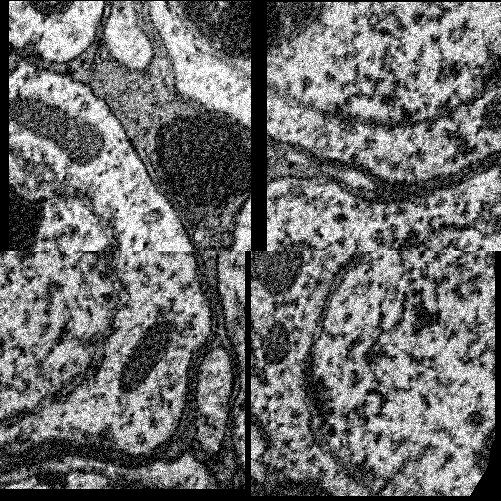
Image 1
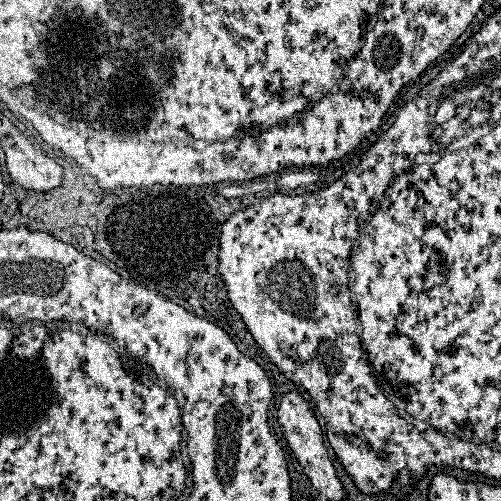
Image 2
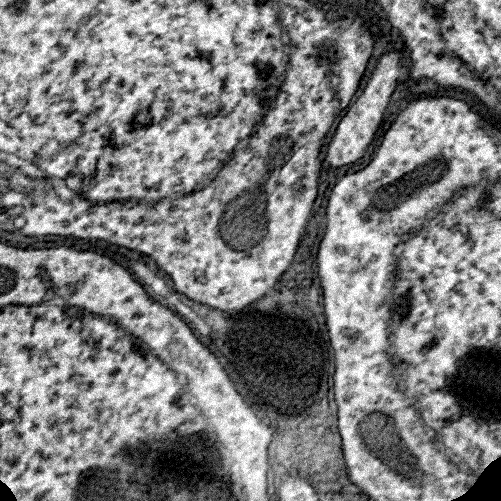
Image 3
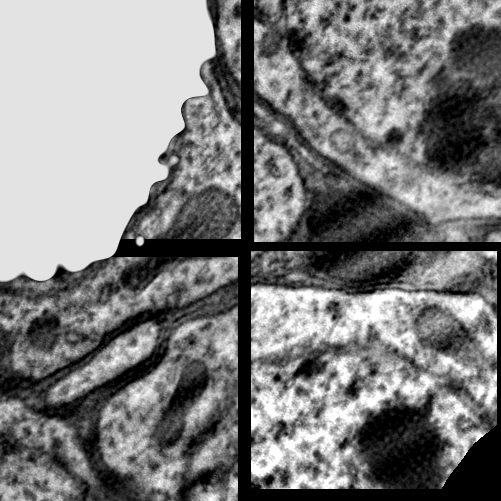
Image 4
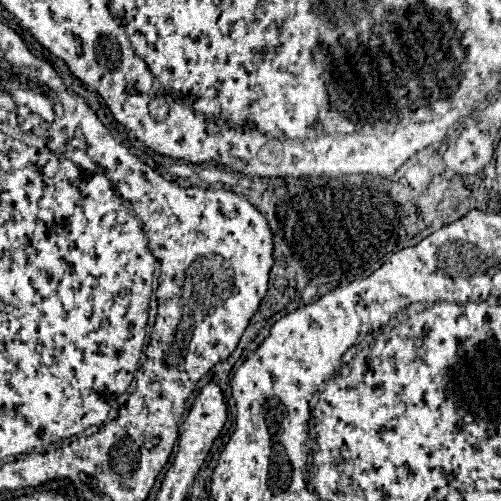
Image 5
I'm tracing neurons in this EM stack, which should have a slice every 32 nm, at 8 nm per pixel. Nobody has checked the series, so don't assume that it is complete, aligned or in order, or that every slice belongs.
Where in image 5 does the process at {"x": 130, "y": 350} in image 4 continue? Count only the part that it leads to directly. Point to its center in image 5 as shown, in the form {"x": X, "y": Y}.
{"x": 208, "y": 415}

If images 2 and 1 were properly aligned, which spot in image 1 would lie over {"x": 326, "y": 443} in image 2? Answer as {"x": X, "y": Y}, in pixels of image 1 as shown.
{"x": 230, "y": 409}

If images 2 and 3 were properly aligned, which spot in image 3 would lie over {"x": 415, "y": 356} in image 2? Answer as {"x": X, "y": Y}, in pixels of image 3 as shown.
{"x": 230, "y": 82}

